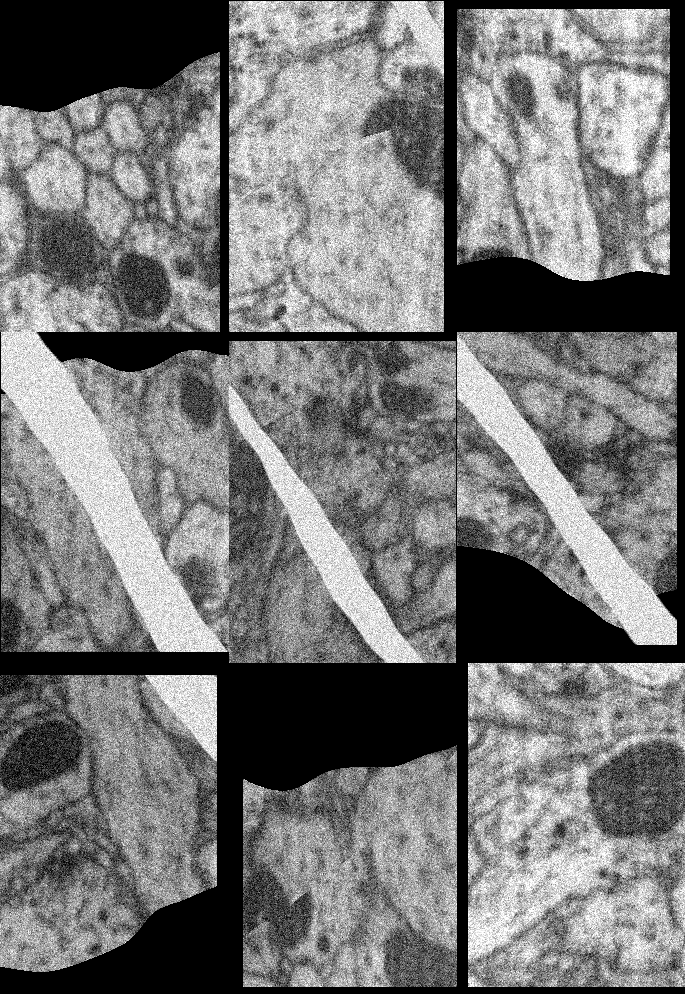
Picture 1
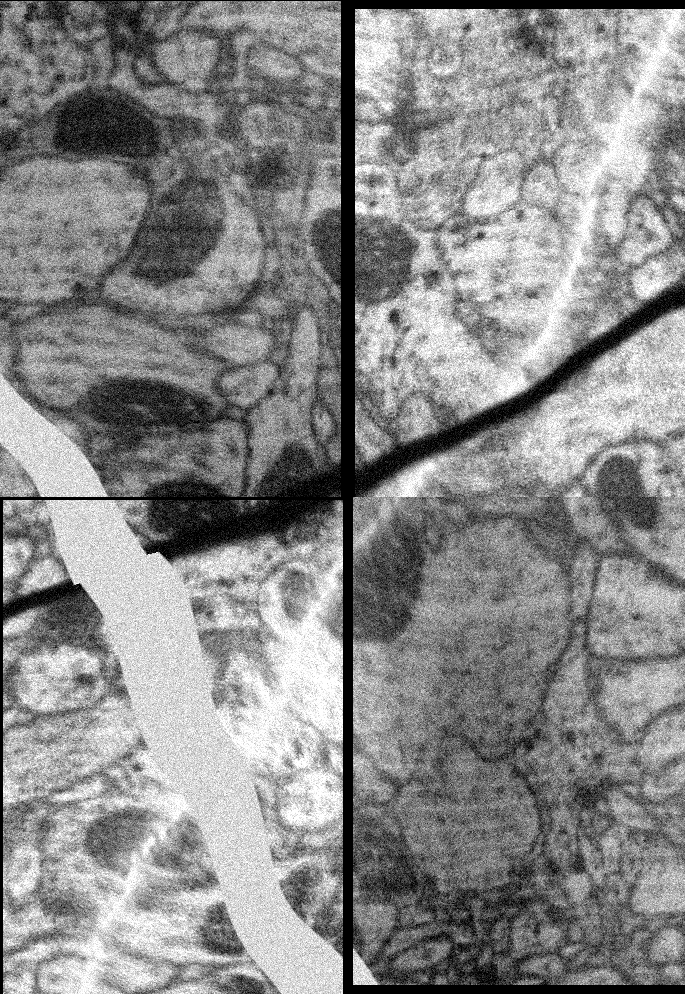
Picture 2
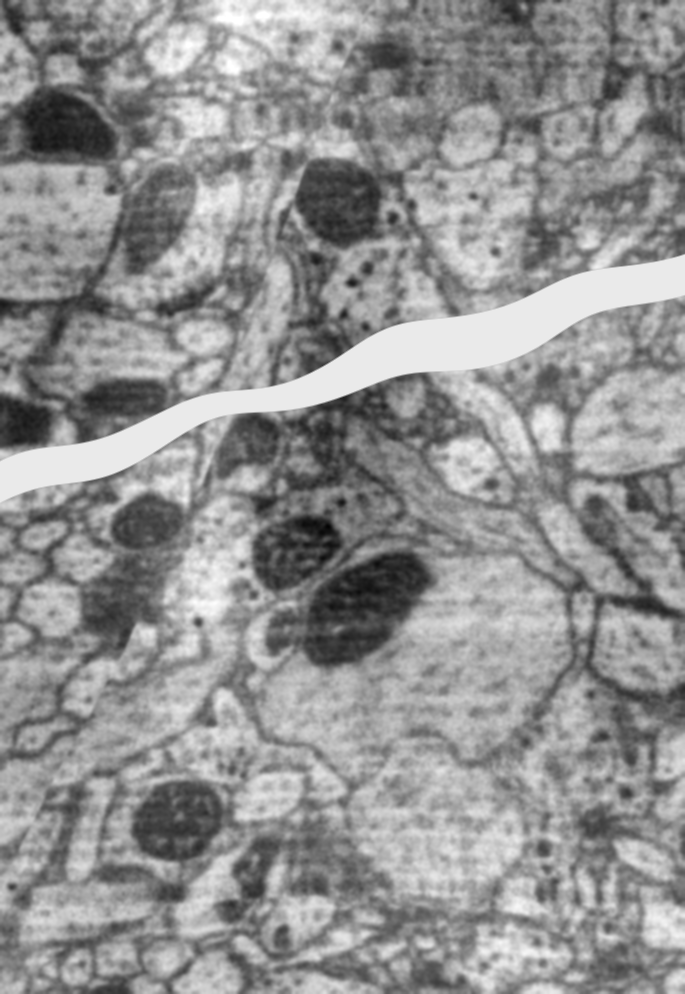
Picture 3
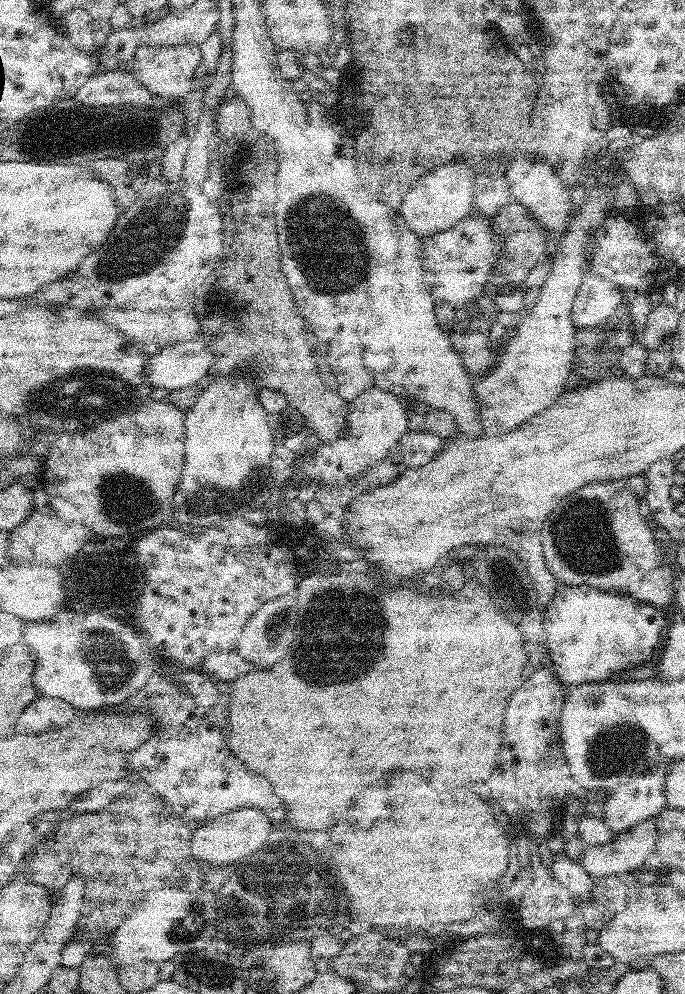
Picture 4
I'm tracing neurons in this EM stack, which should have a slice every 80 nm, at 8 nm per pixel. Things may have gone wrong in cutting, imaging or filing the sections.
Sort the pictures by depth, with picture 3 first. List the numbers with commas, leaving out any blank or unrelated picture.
3, 2, 1, 4

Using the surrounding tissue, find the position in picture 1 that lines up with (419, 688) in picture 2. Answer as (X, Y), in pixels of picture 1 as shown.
(358, 180)

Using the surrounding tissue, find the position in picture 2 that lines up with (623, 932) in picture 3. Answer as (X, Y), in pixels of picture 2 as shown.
(625, 893)

